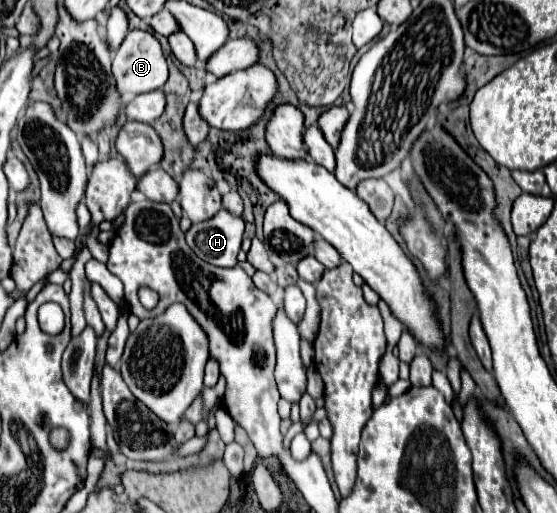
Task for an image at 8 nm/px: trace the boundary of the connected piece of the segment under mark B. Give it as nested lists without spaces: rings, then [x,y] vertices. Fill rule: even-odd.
[[[140,29],[130,31],[116,51],[116,57],[112,61],[112,75],[116,79],[116,89],[124,99],[164,87],[168,79],[168,65],[158,39],[148,31],[140,31]]]

